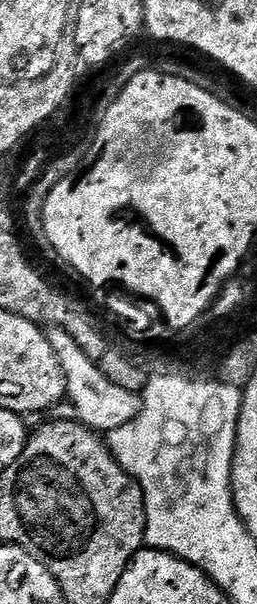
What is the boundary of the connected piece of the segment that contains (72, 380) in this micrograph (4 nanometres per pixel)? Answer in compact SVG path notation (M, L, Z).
M50 328L47 336L53 346L53 353L57 353L61 361L61 369L67 382L66 398L69 403L71 399L72 405L75 406L75 411L79 414L76 415L78 422L93 431L110 433L121 429L121 425L129 425L129 421L139 416L140 396L129 389L121 389L121 385L113 385L113 381L109 381L105 373L101 373L98 362L89 358L77 345L77 341L69 337L69 333Z

